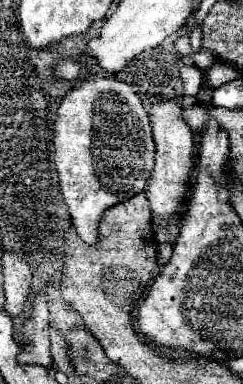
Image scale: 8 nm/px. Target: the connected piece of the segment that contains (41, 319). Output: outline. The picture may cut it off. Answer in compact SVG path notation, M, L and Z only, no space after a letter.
M36 295L34 311L30 319L24 323L24 351L18 355L18 363L38 363L44 367L52 365L50 355L50 331L48 331L48 305L46 297Z

